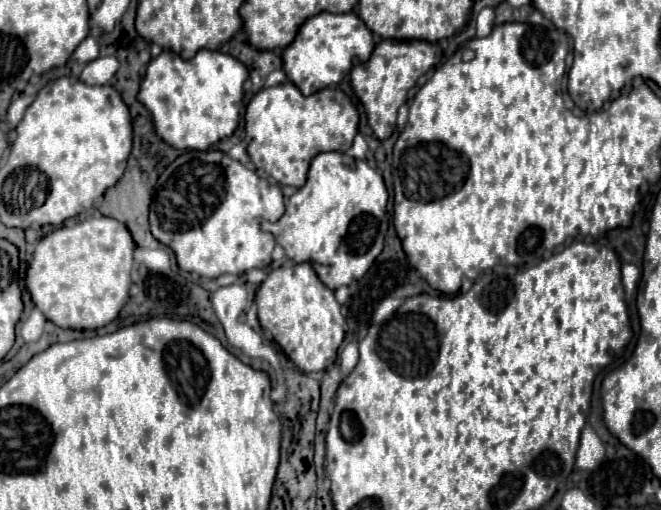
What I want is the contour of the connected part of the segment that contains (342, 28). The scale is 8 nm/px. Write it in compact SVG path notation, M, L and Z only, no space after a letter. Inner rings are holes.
M322 11L310 17L300 27L296 39L284 49L282 53L284 71L288 79L304 95L312 95L330 85L338 85L344 79L344 75L352 71L352 65L356 65L356 61L368 61L368 53L372 53L372 45L376 45L374 35L364 25L364 21L360 21L356 13L334 15Z

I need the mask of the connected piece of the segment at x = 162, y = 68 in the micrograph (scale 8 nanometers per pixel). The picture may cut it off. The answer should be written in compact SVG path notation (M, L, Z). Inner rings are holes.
M166 49L148 63L138 99L152 113L154 129L168 145L204 151L238 129L246 79L248 69L228 53L200 49L196 57L182 59Z

